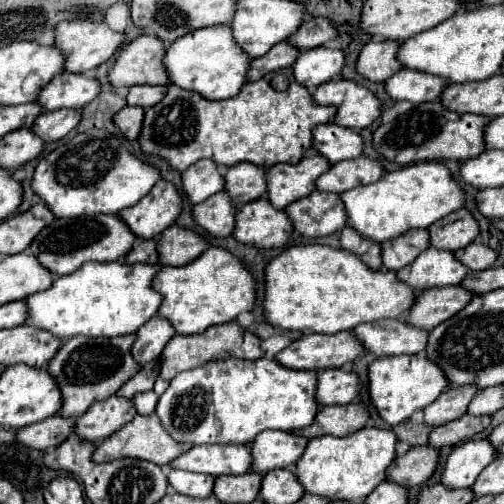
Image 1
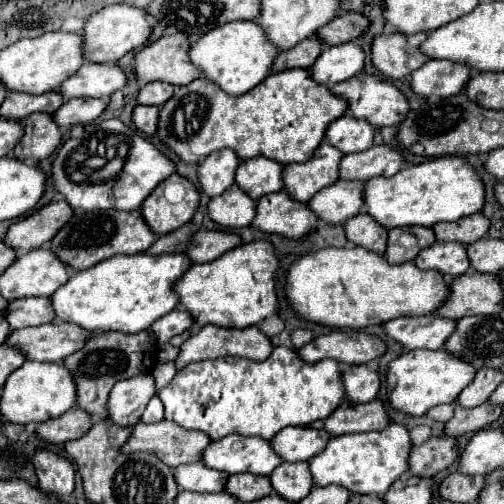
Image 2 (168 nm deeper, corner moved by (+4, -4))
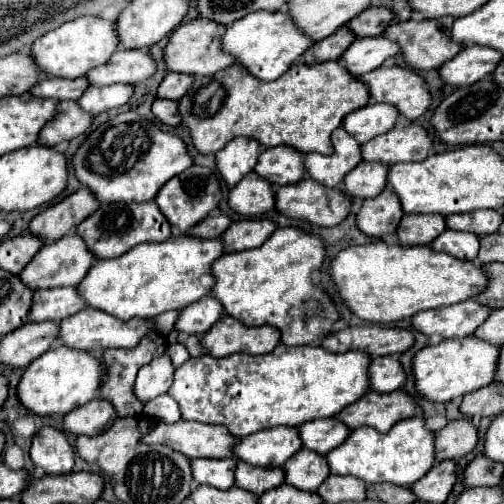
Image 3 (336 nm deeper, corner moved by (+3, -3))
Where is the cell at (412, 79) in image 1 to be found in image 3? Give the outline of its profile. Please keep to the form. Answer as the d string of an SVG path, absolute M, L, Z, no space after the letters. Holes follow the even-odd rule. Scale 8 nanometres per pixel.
M465 47L439 71L445 83L463 87L463 85L473 85L483 77L491 75L501 61L503 55L499 55L499 51L491 51L489 47Z

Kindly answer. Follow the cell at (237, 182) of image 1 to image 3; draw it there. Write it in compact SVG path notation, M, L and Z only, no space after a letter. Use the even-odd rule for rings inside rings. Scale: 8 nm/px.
M283 145L265 149L259 157L255 171L261 177L271 179L273 185L297 183L305 177L303 153L295 151L293 147L283 147Z

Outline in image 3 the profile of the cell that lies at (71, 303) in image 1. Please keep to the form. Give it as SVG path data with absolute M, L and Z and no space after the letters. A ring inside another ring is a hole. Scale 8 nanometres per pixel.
M187 233L161 243L137 245L121 257L99 259L89 269L87 279L81 281L79 293L89 307L107 311L123 321L133 317L157 317L171 309L185 309L209 295L215 285L211 267L223 255L221 239L203 239Z

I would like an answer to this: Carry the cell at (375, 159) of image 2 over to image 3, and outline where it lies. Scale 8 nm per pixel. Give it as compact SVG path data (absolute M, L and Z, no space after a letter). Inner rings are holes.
M409 123L403 129L391 129L363 147L365 161L381 161L387 165L403 161L423 161L433 149L433 137L415 123Z

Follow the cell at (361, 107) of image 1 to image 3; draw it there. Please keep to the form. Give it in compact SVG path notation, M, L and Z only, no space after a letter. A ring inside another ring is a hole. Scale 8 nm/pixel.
M379 67L359 79L369 87L373 101L397 105L409 121L421 117L431 105L427 81L409 67Z

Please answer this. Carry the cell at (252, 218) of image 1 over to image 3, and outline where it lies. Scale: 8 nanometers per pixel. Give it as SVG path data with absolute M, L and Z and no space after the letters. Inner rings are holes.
M311 177L295 183L295 185L283 185L277 189L277 203L275 207L289 215L289 217L295 217L295 219L303 219L303 221L309 221L311 225L317 225L317 227L335 227L339 225L349 213L351 213L351 205L353 205L353 199L341 191L339 187L321 187L321 183L315 183Z

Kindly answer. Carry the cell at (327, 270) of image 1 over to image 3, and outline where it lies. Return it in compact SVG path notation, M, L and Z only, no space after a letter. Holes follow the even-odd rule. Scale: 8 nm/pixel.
M375 241L343 249L331 263L331 277L349 309L369 323L393 323L443 305L455 305L487 289L487 273L475 261L455 259L427 245L387 245Z

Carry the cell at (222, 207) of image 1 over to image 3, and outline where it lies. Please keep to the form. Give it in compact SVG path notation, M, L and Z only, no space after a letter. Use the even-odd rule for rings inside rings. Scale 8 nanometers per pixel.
M253 171L231 189L229 207L243 217L261 217L275 207L275 189Z

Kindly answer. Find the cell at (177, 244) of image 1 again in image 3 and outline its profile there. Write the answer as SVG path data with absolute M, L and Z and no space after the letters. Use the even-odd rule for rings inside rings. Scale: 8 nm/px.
M241 219L241 221L235 221L221 239L223 239L225 251L233 253L233 251L261 247L261 243L267 241L275 229L277 229L277 223L271 219Z

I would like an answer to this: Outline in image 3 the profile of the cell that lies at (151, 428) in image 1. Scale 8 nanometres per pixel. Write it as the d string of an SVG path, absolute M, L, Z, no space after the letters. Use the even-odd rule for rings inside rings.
M199 421L159 423L143 437L143 443L163 443L181 451L190 459L235 457L233 447L239 437L233 437L223 425L207 425Z

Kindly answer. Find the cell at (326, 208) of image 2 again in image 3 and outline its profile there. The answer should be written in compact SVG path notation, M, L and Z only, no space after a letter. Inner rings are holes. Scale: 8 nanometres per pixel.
M361 161L343 179L341 189L355 199L377 197L387 187L387 171L389 171L389 167L383 167L383 163Z

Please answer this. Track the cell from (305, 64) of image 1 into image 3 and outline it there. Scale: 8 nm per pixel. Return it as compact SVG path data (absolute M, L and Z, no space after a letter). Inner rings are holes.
M359 37L351 43L351 47L339 59L341 65L353 75L365 75L377 67L381 67L387 59L397 57L401 53L399 43L393 43L387 37Z

